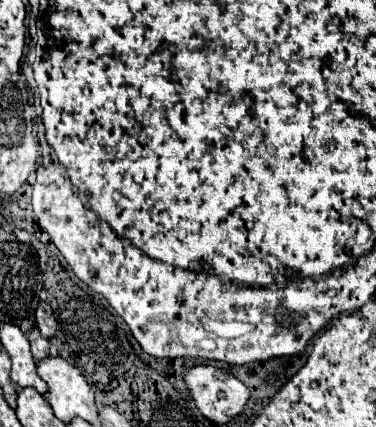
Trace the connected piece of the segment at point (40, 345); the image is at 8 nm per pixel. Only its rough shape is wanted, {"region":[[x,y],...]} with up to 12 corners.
{"region":[[32,329],[28,341],[36,361],[50,355],[48,341]]}

